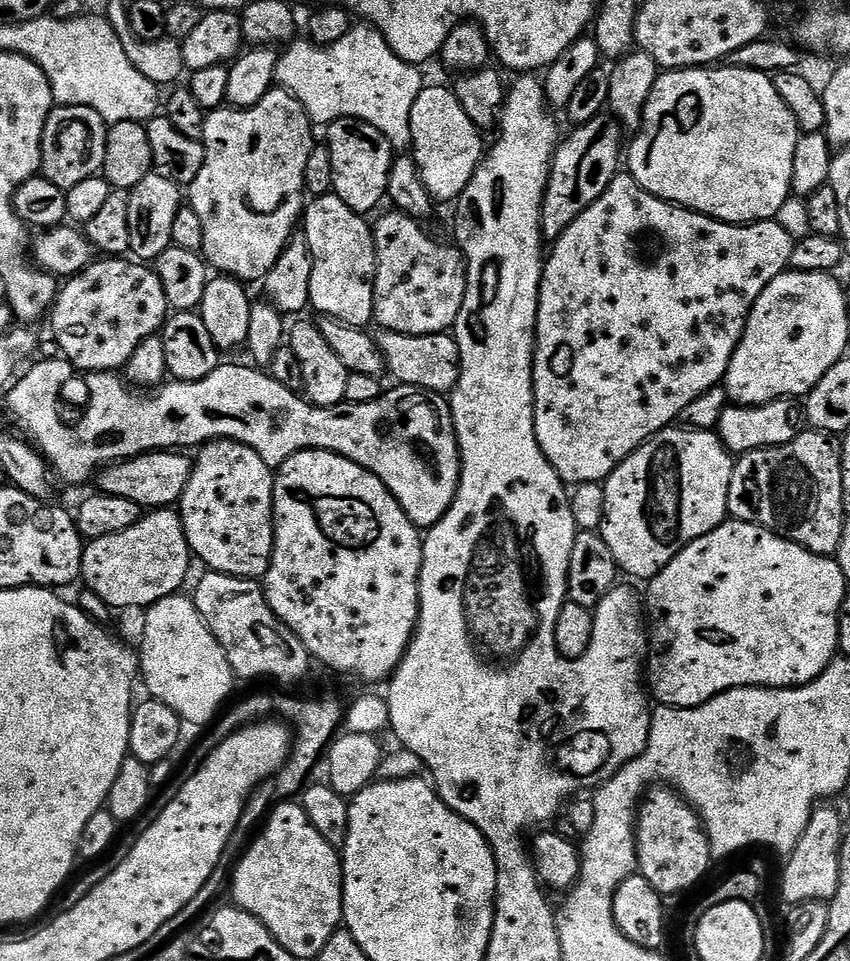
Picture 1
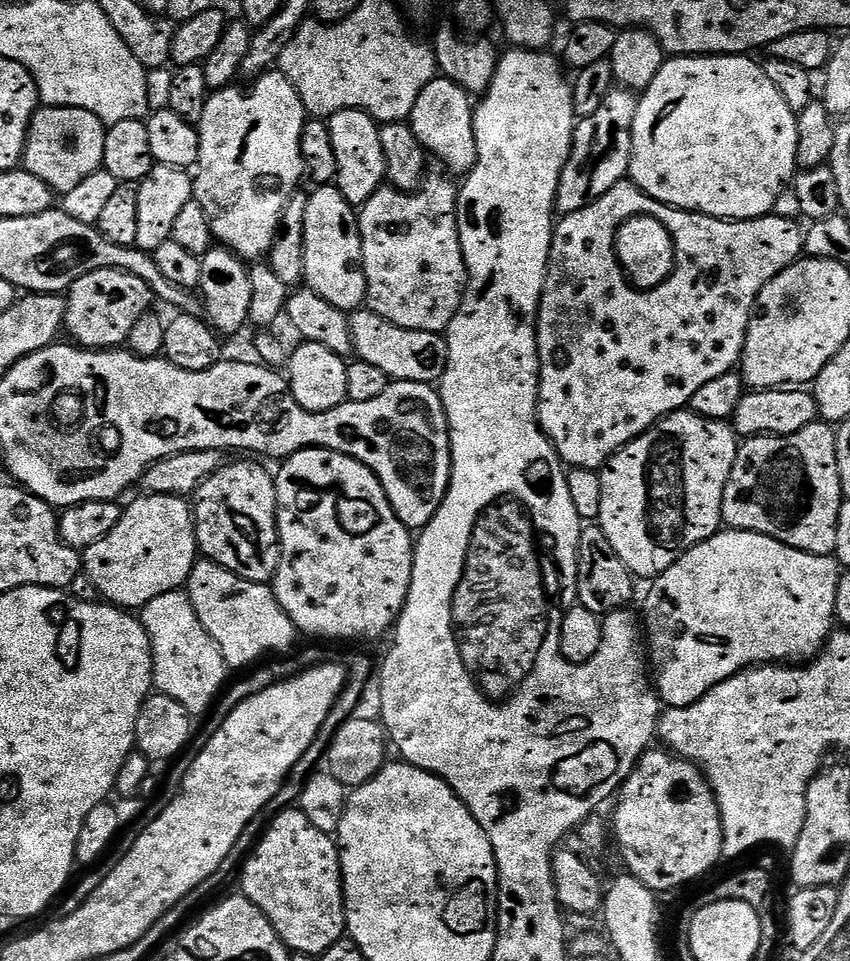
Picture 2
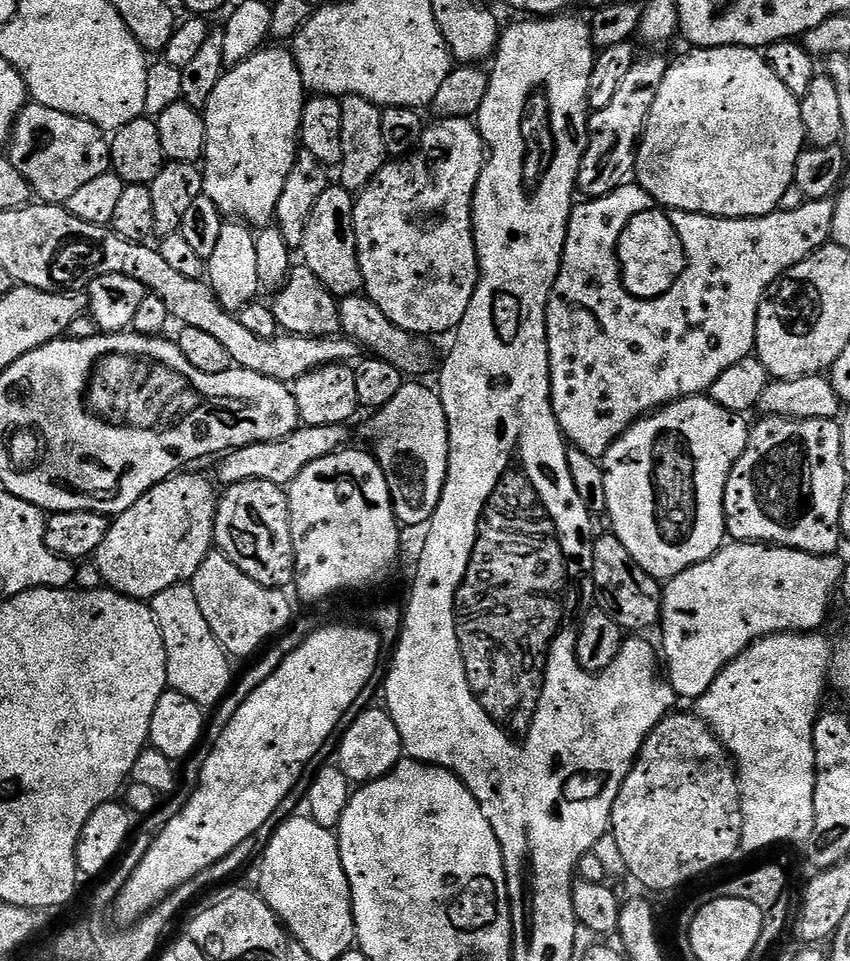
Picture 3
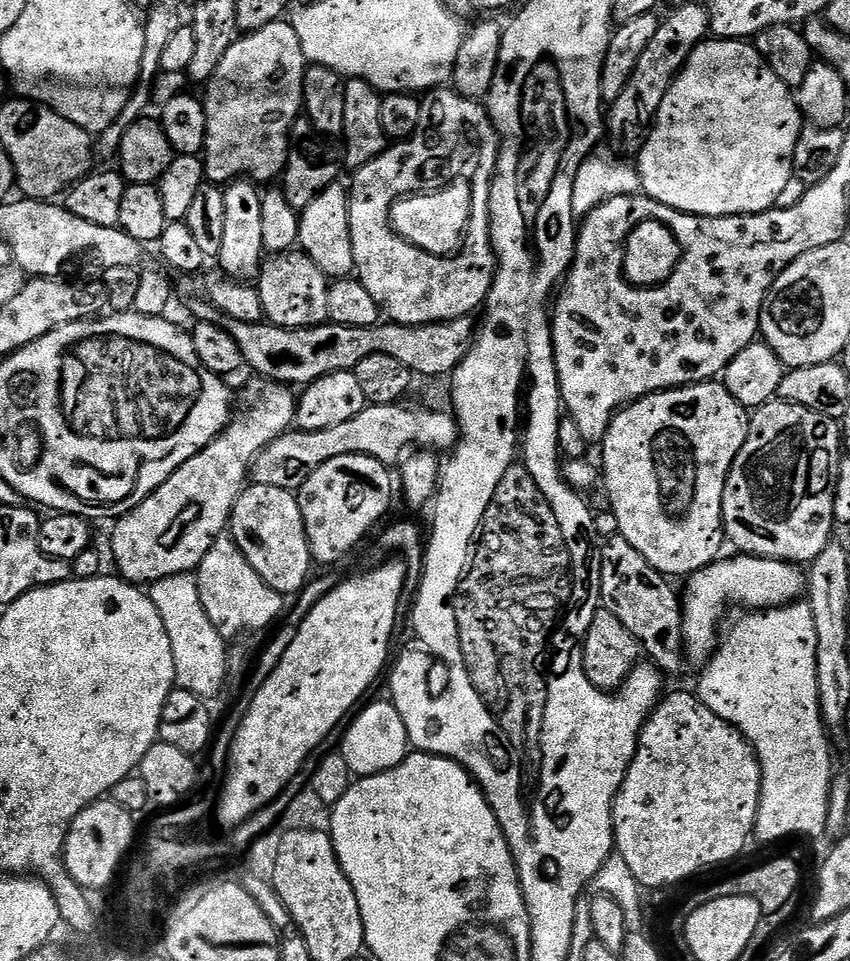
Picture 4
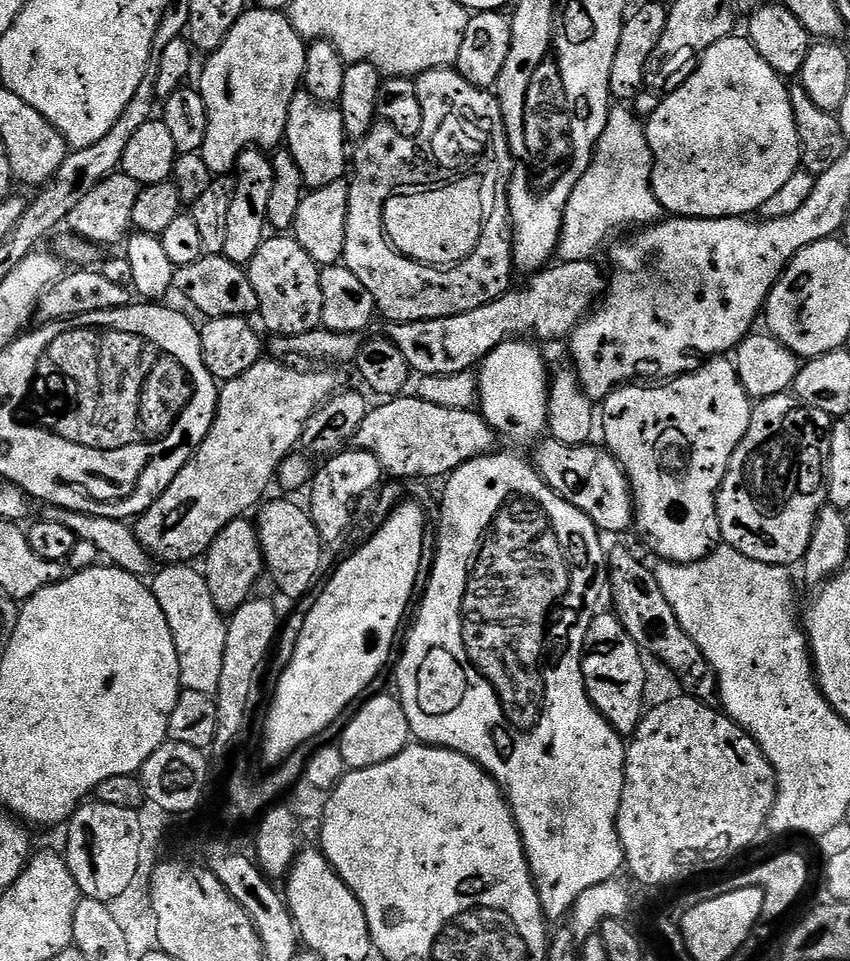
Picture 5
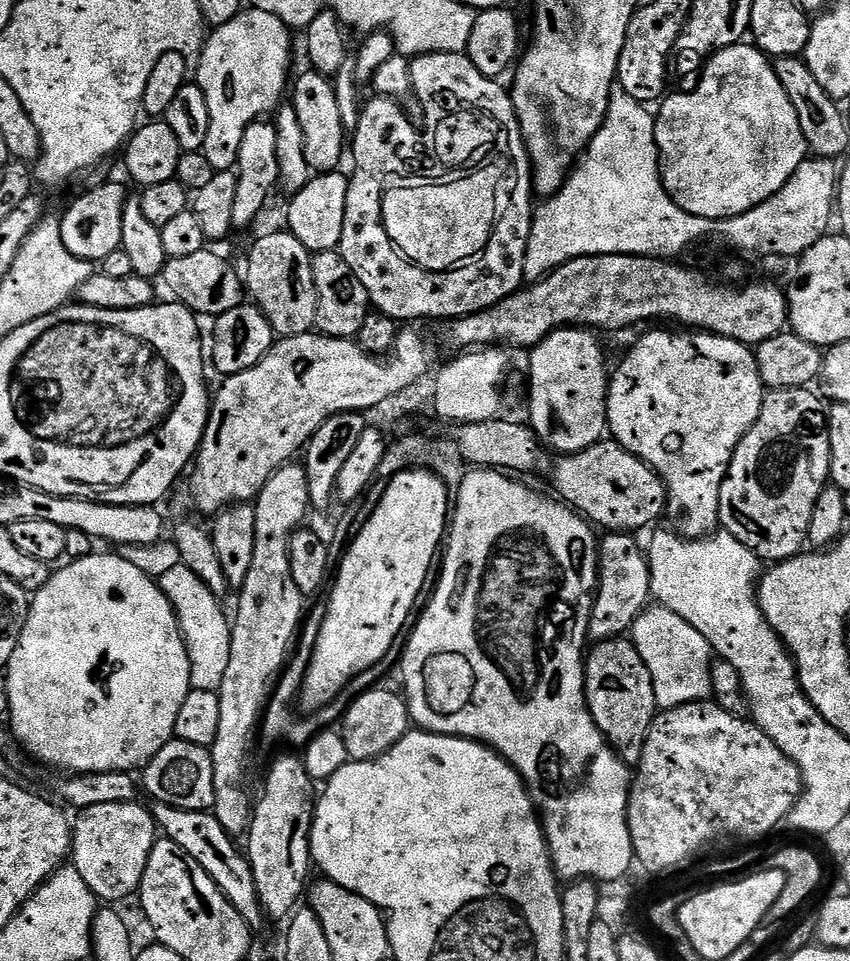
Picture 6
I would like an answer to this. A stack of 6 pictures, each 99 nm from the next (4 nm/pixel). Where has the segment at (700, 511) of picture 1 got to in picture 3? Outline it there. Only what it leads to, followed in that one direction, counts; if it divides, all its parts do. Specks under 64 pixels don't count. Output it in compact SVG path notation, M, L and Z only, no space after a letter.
M708 394L698 396L683 396L672 404L665 404L663 408L639 419L631 424L618 439L610 445L602 457L604 481L606 482L606 502L608 503L606 515L612 519L611 531L626 546L632 561L646 574L661 582L673 580L688 568L698 566L709 560L715 552L719 552L726 543L726 529L724 527L724 495L726 482L730 478L730 470L738 462L740 455L746 450L746 442L750 431L749 421L741 413L724 409L718 402L711 399Z

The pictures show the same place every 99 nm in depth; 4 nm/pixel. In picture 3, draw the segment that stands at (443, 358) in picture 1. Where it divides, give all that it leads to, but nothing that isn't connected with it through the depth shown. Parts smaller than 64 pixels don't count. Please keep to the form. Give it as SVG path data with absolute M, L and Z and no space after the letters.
M345 296L339 305L340 332L347 339L356 341L361 349L368 351L369 348L373 357L390 362L408 378L424 378L420 376L426 375L432 367L432 371L437 367L438 356L436 360L436 352L432 349L433 341L394 326L394 322L390 322L390 318L386 318L386 314L382 314L382 310L378 310L378 306L374 306L374 302L367 296Z

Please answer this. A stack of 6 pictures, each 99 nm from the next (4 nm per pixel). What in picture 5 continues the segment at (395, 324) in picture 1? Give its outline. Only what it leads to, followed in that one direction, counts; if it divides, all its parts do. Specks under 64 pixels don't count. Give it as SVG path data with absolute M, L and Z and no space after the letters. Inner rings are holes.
M455 67L435 68L429 72L423 72L421 76L415 77L416 93L418 98L424 102L423 106L423 124L422 130L417 136L403 136L398 134L398 130L394 130L394 126L378 122L368 131L367 136L359 141L357 150L354 152L354 167L350 172L350 183L348 186L348 213L346 214L346 246L344 247L344 255L342 262L350 270L354 270L354 275L362 281L362 286L366 286L366 290L370 290L370 294L374 298L379 315L385 316L385 321L393 324L401 324L402 322L422 322L423 320L437 320L438 318L446 318L447 316L457 316L458 314L466 314L466 310L478 310L478 306L486 306L490 302L494 302L494 298L505 296L513 287L512 272L514 273L514 261L512 258L512 245L509 243L510 236L507 231L505 233L500 226L502 224L502 216L509 215L508 188L509 182L512 180L513 170L515 168L515 160L512 152L509 150L508 135L504 129L504 115L500 109L500 101L487 88L479 88L474 86L463 76L461 72L457 72ZM468 180L472 180L472 184L476 184L476 192L480 191L480 201L484 210L484 224L482 242L475 250L470 253L460 264L451 266L437 266L434 264L419 264L411 255L400 252L392 245L388 238L388 231L384 228L384 205L387 204L390 197L394 195L403 196L404 198L411 196L424 196L428 192L442 192L444 188L456 188L456 184L468 184Z

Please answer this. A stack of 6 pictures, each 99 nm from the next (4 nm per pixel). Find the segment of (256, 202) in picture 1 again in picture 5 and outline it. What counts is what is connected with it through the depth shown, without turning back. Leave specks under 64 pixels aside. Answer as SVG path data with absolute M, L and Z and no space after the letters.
M252 6L241 14L216 52L205 59L208 61L205 62L204 73L200 76L198 91L206 102L208 125L206 142L202 142L199 154L206 166L210 166L213 177L229 175L237 167L240 155L246 149L257 147L261 150L272 150L277 147L276 143L284 140L290 102L294 94L302 88L307 53L304 37L298 35L284 12Z

